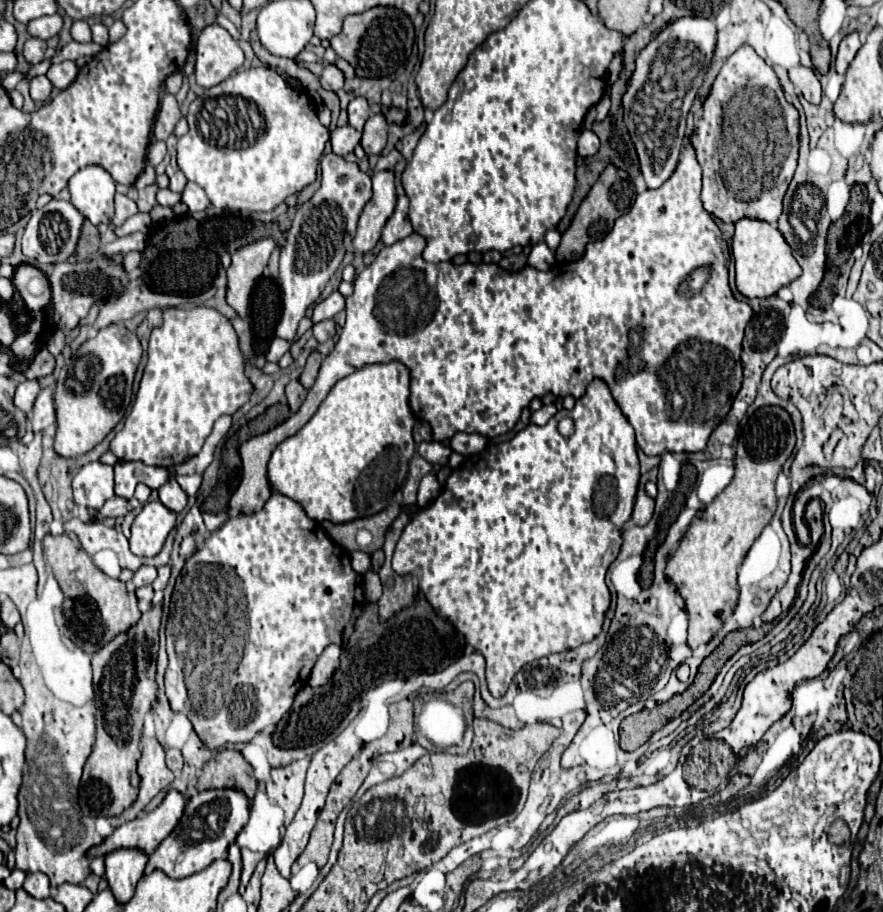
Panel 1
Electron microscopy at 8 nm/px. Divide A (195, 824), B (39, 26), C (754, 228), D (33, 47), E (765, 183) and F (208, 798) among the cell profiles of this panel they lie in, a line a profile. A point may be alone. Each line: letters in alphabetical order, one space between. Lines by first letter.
A F
B
C
D
E

